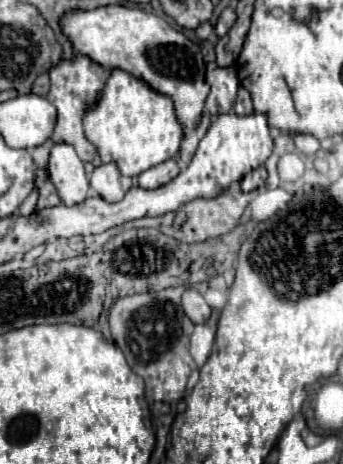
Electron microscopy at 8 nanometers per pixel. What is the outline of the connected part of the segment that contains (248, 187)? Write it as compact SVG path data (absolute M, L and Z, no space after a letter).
M258 167L258 169L254 169L252 173L248 173L242 181L240 181L240 185L242 185L242 191L252 191L252 189L258 189L258 187L262 187L264 185L264 181L266 181L266 169L264 167Z

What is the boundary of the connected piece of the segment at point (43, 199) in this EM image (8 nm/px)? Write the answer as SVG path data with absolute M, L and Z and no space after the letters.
M38 167L36 169L36 189L38 189L38 203L36 203L36 211L42 211L46 207L56 207L60 205L60 197L56 193L54 183L48 177L48 169L46 167Z

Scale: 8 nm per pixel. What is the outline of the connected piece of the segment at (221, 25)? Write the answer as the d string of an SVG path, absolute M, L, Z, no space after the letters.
M224 9L220 19L218 19L218 25L216 25L216 35L222 37L228 33L228 29L236 23L236 11L234 9Z

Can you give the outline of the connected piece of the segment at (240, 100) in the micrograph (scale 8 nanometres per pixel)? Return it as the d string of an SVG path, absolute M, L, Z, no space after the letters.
M240 87L240 89L238 89L238 97L236 97L234 111L236 111L238 115L250 115L250 113L254 113L254 109L252 109L252 99L250 99L250 93L248 93L244 87Z

